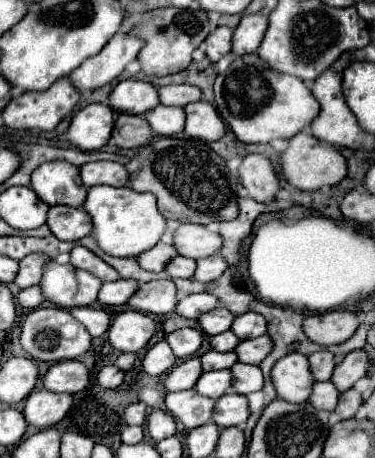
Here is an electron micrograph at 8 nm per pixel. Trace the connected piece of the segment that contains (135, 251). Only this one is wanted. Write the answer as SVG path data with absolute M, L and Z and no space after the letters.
M91 187L83 209L93 219L93 235L99 247L113 257L139 257L143 251L159 243L167 227L167 219L157 209L155 195L137 193L131 187Z

